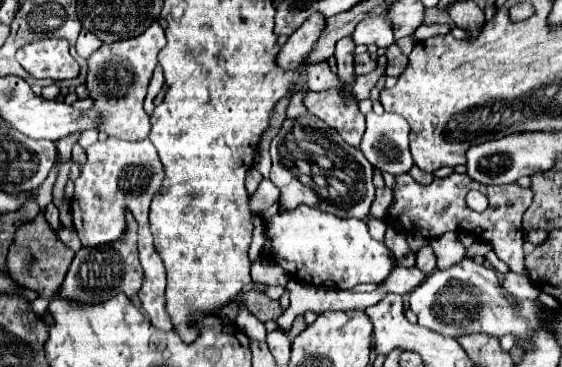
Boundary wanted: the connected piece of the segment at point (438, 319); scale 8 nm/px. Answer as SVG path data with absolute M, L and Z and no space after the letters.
M465 256L459 264L449 266L447 270L433 272L411 292L411 310L419 316L419 324L435 330L443 336L459 338L463 334L485 332L495 338L503 334L515 334L517 344L525 350L531 346L531 332L543 324L545 312L535 304L535 300L515 300L505 294L497 282L497 274L473 262Z

